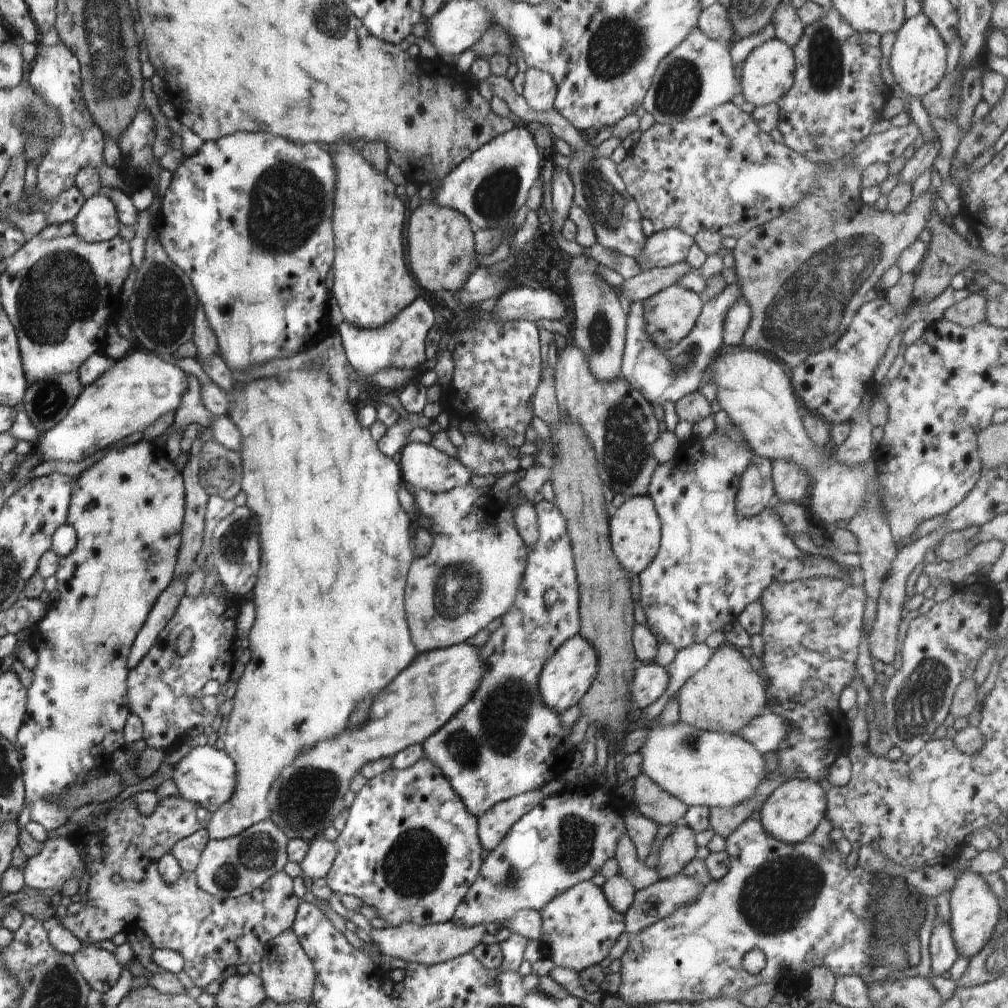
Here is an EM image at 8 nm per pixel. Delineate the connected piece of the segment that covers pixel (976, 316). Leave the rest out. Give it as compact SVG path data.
M983 292L970 293L962 302L950 306L944 312L944 319L964 328L972 328L986 321L986 299Z

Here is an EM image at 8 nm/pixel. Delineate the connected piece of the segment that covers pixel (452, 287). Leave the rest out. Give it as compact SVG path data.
M431 200L421 201L421 205L412 212L408 220L408 258L410 258L410 270L420 282L421 288L428 292L444 292L449 290L451 293L464 290L462 286L466 284L468 278L479 267L478 260L475 258L475 237L474 227L466 216L460 212L444 206L438 206Z

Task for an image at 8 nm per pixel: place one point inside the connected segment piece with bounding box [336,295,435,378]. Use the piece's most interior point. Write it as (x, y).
(401, 344)

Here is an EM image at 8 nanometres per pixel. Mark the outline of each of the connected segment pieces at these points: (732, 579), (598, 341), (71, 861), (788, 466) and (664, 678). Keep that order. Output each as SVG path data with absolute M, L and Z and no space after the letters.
M732 423L732 432L728 434L722 430L714 430L706 438L692 434L686 440L686 454L659 464L652 474L647 496L654 502L660 518L661 542L656 558L639 576L647 625L660 644L672 644L680 650L692 644L705 643L713 632L734 624L740 612L748 604L759 601L762 592L774 582L783 584L816 576L832 576L846 580L852 586L863 586L859 567L850 567L846 572L843 565L830 558L801 552L786 534L782 518L773 505L752 518L738 516L736 494L740 488L740 478L754 455L742 430Z
M584 254L573 257L566 274L572 289L576 326L570 342L586 356L589 370L598 382L612 382L621 376L628 311L614 288L599 276L598 263L592 258Z
M68 837L52 838L44 842L44 848L33 858L23 871L25 886L38 892L46 888L62 889L68 880L81 878L85 870L82 857Z
M772 460L774 500L780 504L800 504L810 485L808 474L788 460Z
M654 662L639 664L630 688L634 707L643 711L656 703L656 700L666 692L668 682L670 682L670 674L666 667Z

